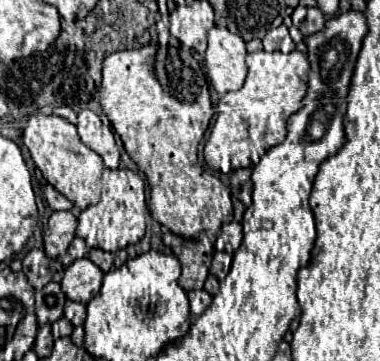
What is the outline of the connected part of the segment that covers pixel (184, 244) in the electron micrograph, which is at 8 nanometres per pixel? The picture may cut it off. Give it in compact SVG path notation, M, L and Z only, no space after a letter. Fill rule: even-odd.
M152 44L138 49L114 52L114 54L106 56L106 60L102 64L100 106L104 110L104 114L108 116L108 120L112 122L116 134L122 138L124 148L130 154L130 158L146 174L146 180L150 184L150 212L152 212L152 218L158 220L162 226L166 226L170 230L170 232L164 234L162 240L182 264L182 274L180 274L180 280L178 280L180 288L184 288L186 292L188 290L202 290L204 280L206 280L208 270L210 270L214 242L220 234L220 226L233 210L230 189L224 186L218 178L208 174L198 164L198 154L196 154L198 144L202 140L200 132L206 132L214 110L212 110L210 98L208 98L208 88L204 88L204 84L202 84L204 110L202 110L202 104L200 104L198 98L194 102L172 100L172 95L162 90L160 82L156 78L154 56L156 56L156 46L152 46Z

